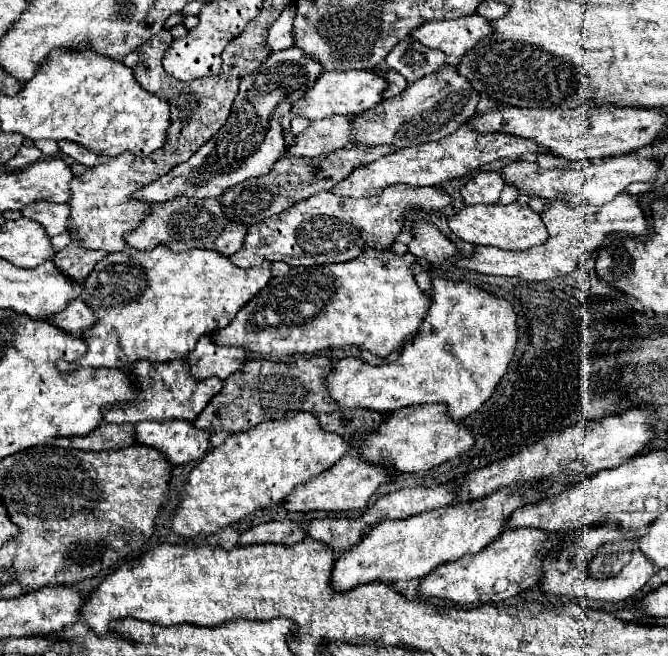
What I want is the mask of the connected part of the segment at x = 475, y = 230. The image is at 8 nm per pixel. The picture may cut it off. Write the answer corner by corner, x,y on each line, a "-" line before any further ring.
527,203
465,207
449,219
449,227
463,241
475,245
493,245
499,249
529,249
535,245
543,245
547,241
547,229
539,213
535,213

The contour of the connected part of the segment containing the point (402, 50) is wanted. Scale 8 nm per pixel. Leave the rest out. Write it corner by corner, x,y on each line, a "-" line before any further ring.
407,35
389,51
385,63
389,69
401,73
407,83
413,83
419,77
437,71
445,63
445,59
447,55
443,55
443,51
431,51
429,47
423,47
423,43
415,43
415,39

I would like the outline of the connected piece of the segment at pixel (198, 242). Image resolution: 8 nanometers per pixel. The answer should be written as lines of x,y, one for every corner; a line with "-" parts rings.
171,199
167,203
155,203
151,215
131,233
125,235
125,241
139,251
151,251
157,245
167,245
173,251
187,251
193,247
213,247
219,231
229,223
227,215
223,215
223,207
219,199

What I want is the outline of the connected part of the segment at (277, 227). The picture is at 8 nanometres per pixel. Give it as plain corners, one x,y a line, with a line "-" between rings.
389,185
375,197
351,199
339,197
333,191
321,191
313,197
301,199
287,211
263,219
249,227
243,249
231,255
231,261
243,269
261,265
263,261
285,261
291,267
327,265
339,261
351,261
365,253
367,247
387,251
395,243
395,237
403,229
407,211
441,211
451,205
451,197
441,187
407,187

